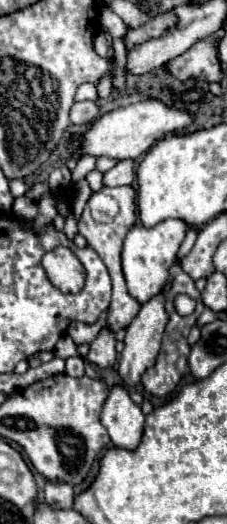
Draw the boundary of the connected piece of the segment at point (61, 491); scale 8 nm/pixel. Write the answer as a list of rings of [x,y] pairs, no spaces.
[[[46,480],[46,502],[52,504],[54,508],[72,508],[72,498],[74,498],[74,488],[70,484],[62,482],[50,482]]]

